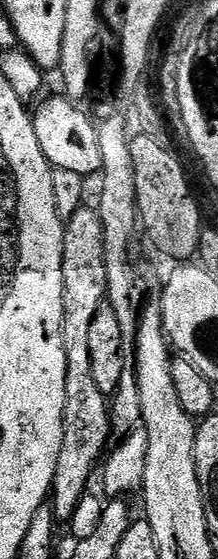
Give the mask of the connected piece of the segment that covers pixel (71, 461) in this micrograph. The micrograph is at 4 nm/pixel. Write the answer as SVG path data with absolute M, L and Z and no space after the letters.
M83 207L77 209L71 217L65 218L62 238L64 239L62 338L66 356L62 416L64 435L60 443L60 455L56 459L54 487L50 490L48 504L54 509L55 522L69 523L73 519L73 512L80 504L81 497L91 488L90 476L93 473L95 476L96 468L107 450L108 437L112 435L108 397L100 391L100 387L96 387L96 382L92 379L92 351L88 347L88 331L92 327L92 318L107 300L108 287L108 267L104 263L104 231L97 208Z

